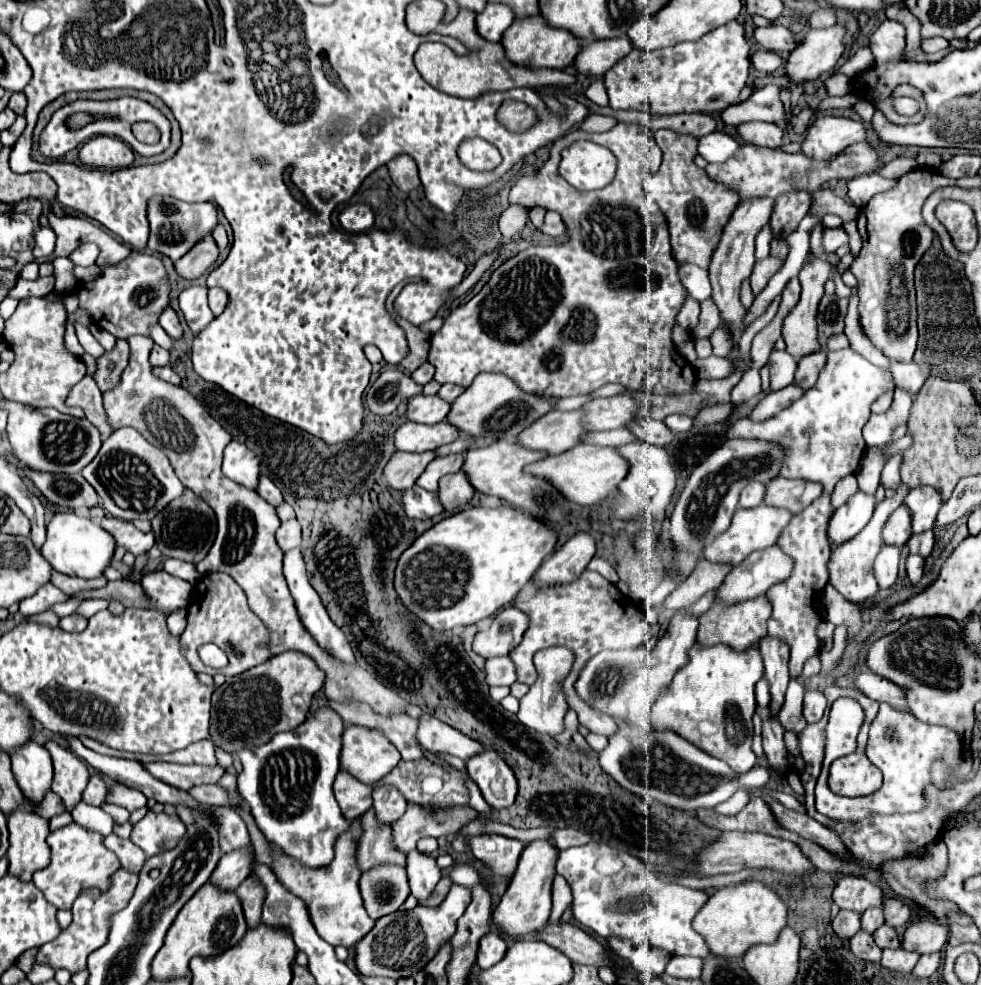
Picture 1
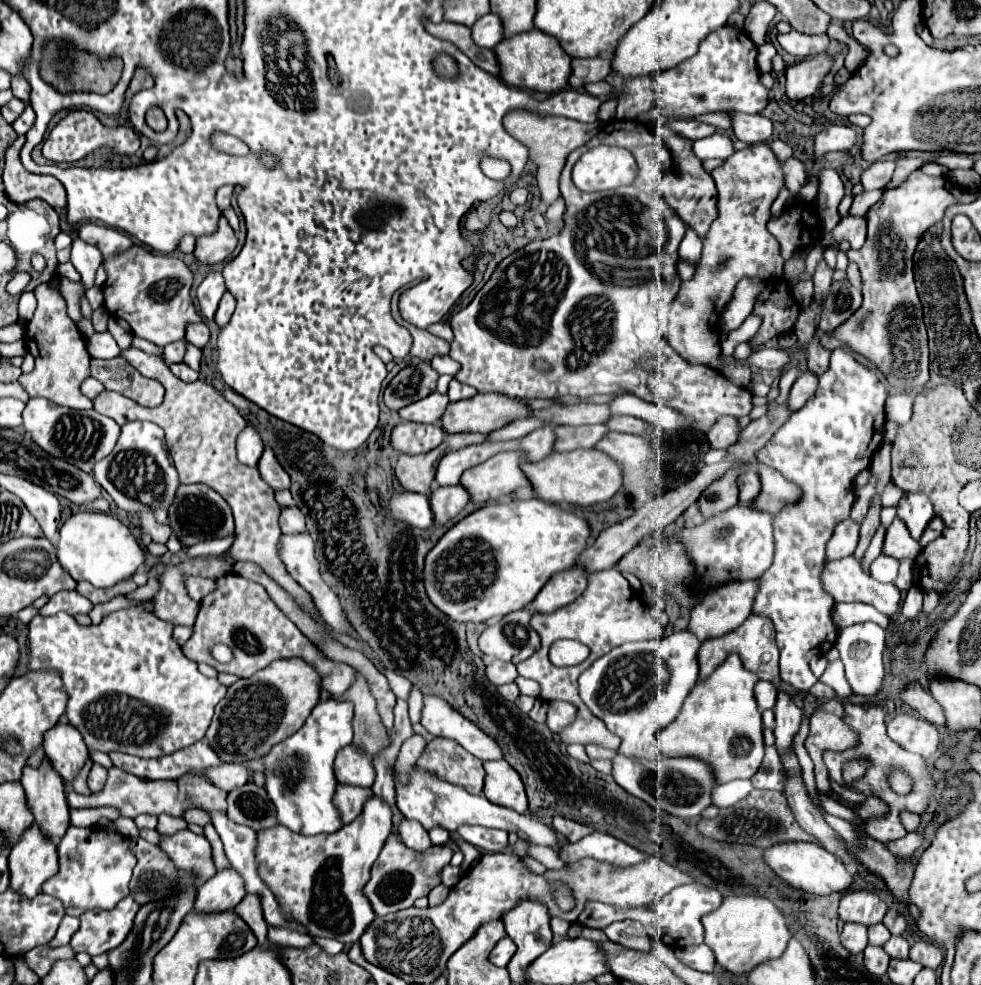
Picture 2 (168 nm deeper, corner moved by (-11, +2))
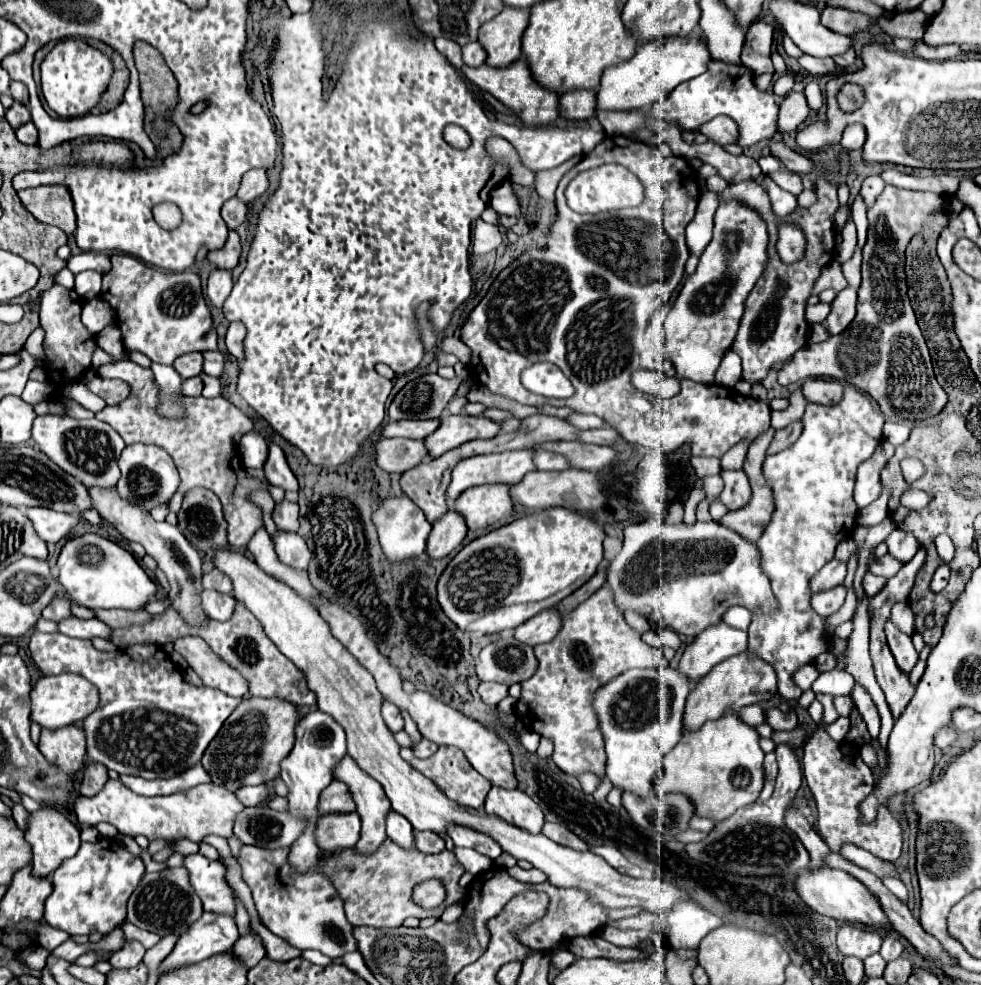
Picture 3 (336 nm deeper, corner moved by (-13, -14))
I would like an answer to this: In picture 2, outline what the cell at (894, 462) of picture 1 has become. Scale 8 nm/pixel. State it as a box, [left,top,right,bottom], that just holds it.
[881,482,903,508]

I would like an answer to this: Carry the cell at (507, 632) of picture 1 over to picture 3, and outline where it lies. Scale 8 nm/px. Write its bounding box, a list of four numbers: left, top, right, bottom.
[475,636,537,686]

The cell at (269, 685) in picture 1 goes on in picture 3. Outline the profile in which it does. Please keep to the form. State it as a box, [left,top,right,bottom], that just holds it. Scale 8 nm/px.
[203,698,301,792]

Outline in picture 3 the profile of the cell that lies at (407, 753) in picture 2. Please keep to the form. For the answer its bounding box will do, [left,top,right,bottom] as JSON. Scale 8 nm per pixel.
[413,738,439,758]

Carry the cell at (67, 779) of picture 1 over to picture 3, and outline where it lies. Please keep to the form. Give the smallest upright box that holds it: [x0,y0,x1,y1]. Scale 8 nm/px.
[39,726,85,776]

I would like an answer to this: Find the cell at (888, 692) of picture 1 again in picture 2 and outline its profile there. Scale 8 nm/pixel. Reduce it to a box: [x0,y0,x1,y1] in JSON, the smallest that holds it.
[903,682,945,726]

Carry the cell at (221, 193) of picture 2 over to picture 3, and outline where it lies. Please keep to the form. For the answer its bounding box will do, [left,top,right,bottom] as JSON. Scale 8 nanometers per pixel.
[235,170,269,202]

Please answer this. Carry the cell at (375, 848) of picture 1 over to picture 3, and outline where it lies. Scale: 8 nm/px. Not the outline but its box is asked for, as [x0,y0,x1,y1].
[381,702,403,732]

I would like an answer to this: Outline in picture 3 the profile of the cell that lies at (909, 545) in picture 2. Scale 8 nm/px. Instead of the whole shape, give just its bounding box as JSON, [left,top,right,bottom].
[871,554,903,578]

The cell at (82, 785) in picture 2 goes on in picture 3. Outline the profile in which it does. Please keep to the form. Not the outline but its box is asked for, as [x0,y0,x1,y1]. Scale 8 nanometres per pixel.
[29,632,239,780]

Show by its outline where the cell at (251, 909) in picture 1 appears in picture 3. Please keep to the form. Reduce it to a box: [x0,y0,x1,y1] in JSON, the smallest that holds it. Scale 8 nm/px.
[233,928,265,968]

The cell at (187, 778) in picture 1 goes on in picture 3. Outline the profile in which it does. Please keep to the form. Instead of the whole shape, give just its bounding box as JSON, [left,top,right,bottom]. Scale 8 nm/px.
[235,784,269,806]

